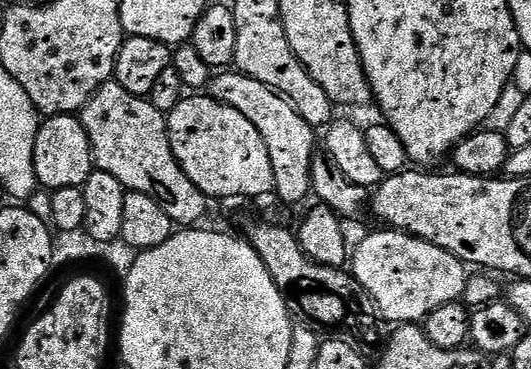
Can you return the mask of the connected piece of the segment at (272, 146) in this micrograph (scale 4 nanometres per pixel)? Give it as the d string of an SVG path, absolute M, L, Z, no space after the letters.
M223 70L212 75L209 94L214 100L233 106L233 110L245 114L245 118L249 118L249 122L257 126L257 134L261 134L265 142L273 168L274 195L280 196L287 204L299 204L306 196L308 198L311 192L311 158L317 152L316 129L312 128L309 122L305 122L301 114L297 114L297 110L288 100L284 100L269 86L244 76L238 70Z

